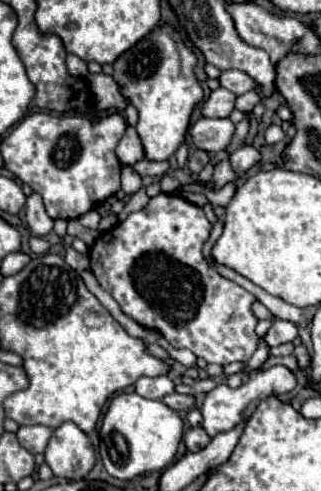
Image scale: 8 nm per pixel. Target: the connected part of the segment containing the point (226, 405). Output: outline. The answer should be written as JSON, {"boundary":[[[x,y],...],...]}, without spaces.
{"boundary":[[[276,365],[276,367],[270,367],[270,369],[266,369],[266,371],[254,371],[254,373],[250,373],[250,381],[244,383],[242,387],[238,387],[238,389],[232,389],[232,387],[228,387],[226,383],[220,383],[216,389],[212,389],[212,391],[204,397],[204,405],[202,405],[202,409],[200,409],[200,411],[202,411],[202,417],[204,417],[202,427],[204,427],[204,431],[206,431],[210,437],[214,437],[214,435],[218,435],[218,433],[224,433],[224,431],[230,431],[230,429],[234,429],[238,423],[244,421],[248,409],[256,407],[260,401],[264,401],[264,399],[270,397],[270,395],[284,395],[284,393],[292,391],[294,387],[296,387],[296,377],[294,377],[294,373],[292,373],[288,367],[284,367],[284,365]]]}

